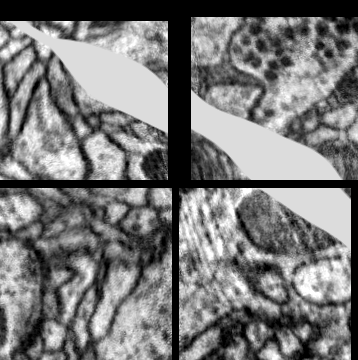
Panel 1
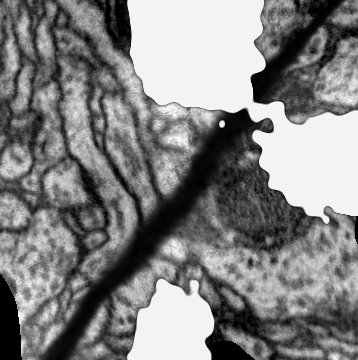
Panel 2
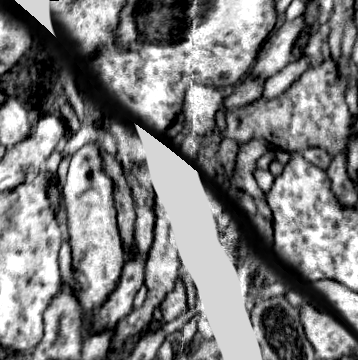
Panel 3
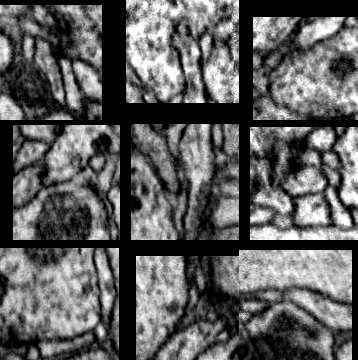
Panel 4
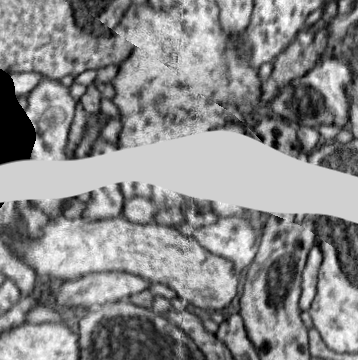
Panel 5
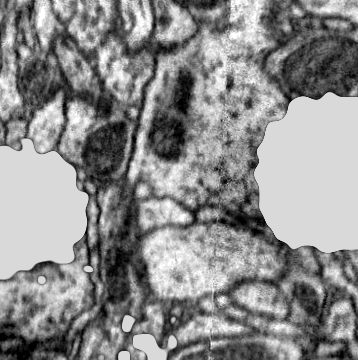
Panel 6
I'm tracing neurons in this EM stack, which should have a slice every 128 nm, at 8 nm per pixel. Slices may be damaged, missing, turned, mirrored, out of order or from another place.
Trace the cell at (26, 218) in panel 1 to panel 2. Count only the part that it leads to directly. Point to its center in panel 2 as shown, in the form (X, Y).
(7, 212)

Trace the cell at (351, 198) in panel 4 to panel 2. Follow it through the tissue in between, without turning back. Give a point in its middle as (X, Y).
(18, 271)

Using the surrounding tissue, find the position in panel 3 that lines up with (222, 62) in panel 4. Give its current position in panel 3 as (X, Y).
(181, 121)

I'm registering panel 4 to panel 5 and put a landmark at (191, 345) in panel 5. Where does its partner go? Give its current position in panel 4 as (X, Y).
(233, 354)

